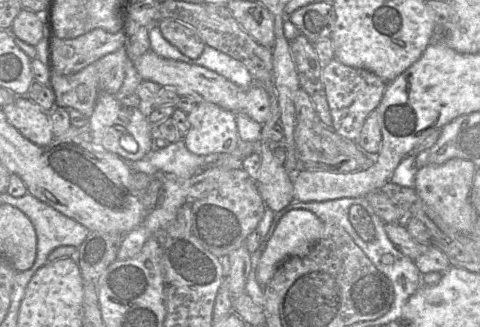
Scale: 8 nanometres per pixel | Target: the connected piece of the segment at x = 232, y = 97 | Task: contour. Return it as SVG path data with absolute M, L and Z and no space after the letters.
M148 50L138 57L133 65L142 80L152 81L163 88L174 90L179 96L186 96L198 103L214 103L234 114L244 113L250 118L264 124L269 117L270 96L261 85L253 84L249 88L242 88L226 79L224 76L199 65L190 65L181 61L166 59Z

